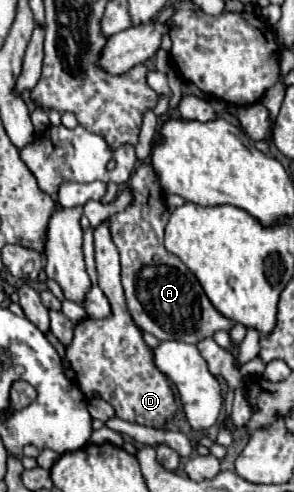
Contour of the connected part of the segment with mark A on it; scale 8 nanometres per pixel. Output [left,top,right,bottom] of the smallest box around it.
[110,163,234,343]

